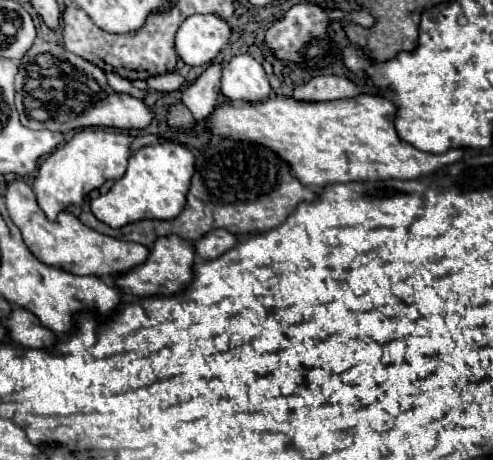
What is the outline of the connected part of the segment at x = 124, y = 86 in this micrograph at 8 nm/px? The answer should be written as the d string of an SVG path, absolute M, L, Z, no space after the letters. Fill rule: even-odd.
M107 73L107 83L109 83L109 87L111 87L113 91L117 91L117 93L129 93L129 95L133 95L133 97L145 97L145 95L147 95L147 91L135 89L135 87L131 85L131 81L127 81L127 79L123 79L123 77L115 75L115 73Z

